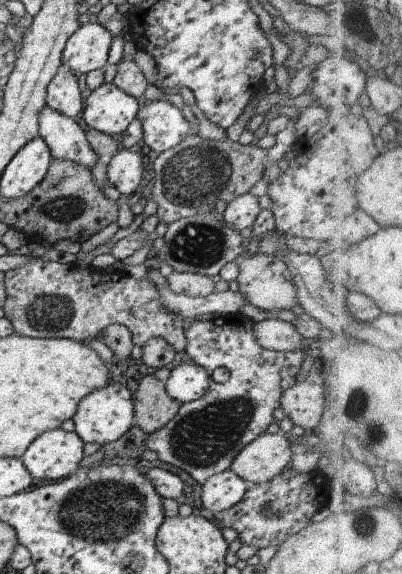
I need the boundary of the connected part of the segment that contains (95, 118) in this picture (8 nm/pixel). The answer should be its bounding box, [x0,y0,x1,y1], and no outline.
[82,83,139,135]

